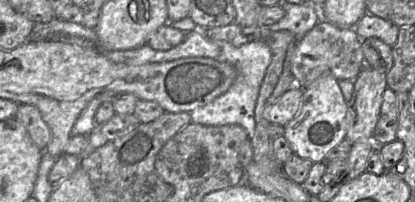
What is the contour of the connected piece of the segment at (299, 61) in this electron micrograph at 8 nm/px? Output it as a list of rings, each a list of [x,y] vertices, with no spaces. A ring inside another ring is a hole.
[[[327,20],[318,22],[301,39],[297,40],[291,58],[291,72],[294,85],[302,89],[311,85],[324,74],[330,74],[337,80],[354,81],[364,67],[362,39],[354,28],[341,28]]]

